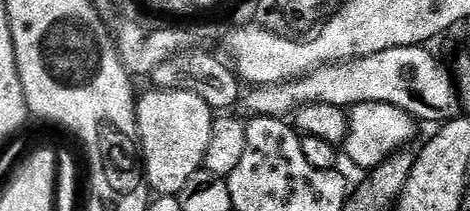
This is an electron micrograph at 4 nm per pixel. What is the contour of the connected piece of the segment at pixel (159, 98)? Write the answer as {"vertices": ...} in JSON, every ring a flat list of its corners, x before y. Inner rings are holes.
{"vertices":[[150,89,146,96,137,100,138,105,138,137,140,140,140,159,144,164,144,179,151,192,158,195,179,195,188,185,195,173,203,170,208,140,212,138,212,125,216,118,215,112,196,93,183,91,159,91]]}

